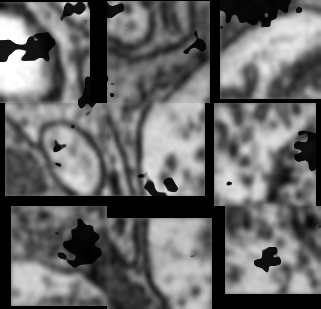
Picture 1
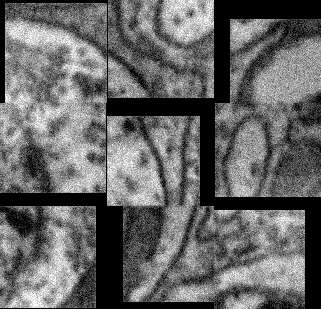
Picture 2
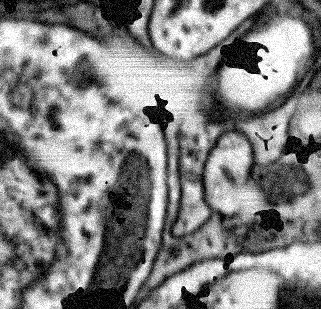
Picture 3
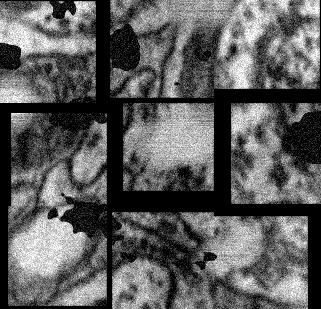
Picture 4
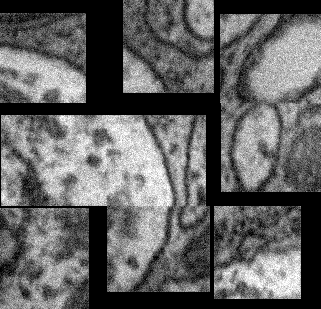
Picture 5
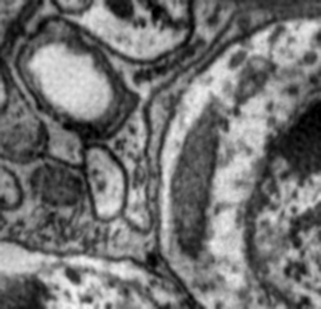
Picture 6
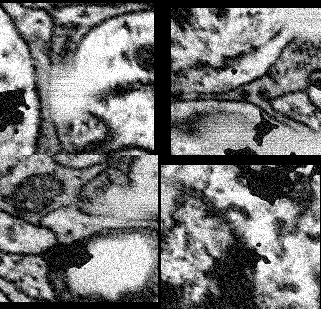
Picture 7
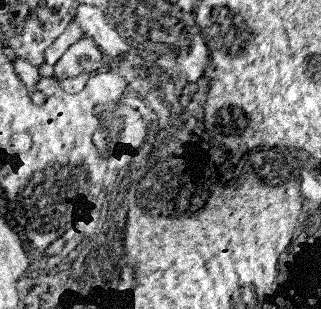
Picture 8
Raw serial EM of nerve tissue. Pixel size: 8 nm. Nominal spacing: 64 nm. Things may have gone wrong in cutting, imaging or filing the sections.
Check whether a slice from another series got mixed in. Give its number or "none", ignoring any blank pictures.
8

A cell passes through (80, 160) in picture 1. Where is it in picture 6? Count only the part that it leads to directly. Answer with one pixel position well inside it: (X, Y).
(104, 176)

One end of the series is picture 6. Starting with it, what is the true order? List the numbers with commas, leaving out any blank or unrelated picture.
6, 7, 3, 4, 2, 5, 1

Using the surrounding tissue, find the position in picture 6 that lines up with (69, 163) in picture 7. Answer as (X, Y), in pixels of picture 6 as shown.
(4, 180)

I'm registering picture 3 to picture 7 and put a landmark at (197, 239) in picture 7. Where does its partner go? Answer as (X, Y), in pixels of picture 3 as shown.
(25, 197)

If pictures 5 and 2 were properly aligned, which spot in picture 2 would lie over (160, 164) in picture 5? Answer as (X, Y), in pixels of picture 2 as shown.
(155, 171)

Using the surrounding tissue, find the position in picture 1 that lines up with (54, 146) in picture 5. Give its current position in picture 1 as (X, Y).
(259, 128)

